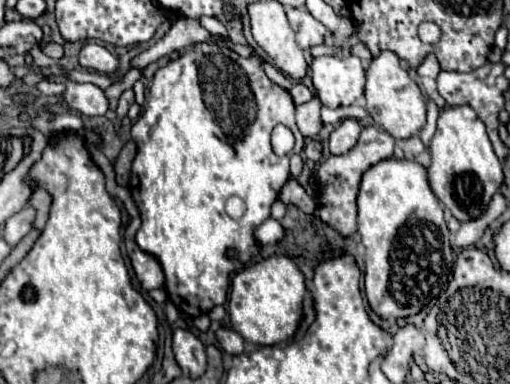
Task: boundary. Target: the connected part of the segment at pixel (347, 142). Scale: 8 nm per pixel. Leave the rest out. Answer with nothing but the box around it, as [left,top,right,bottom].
[329,120,361,156]

